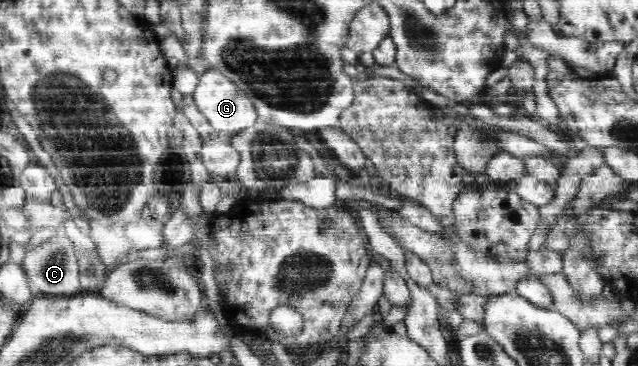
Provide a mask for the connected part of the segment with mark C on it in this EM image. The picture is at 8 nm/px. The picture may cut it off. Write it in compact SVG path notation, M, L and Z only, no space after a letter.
M65 234L53 236L49 242L27 252L23 260L23 270L29 278L29 288L34 294L45 296L73 296L82 293L79 283L79 262L75 254L75 245L69 241Z

